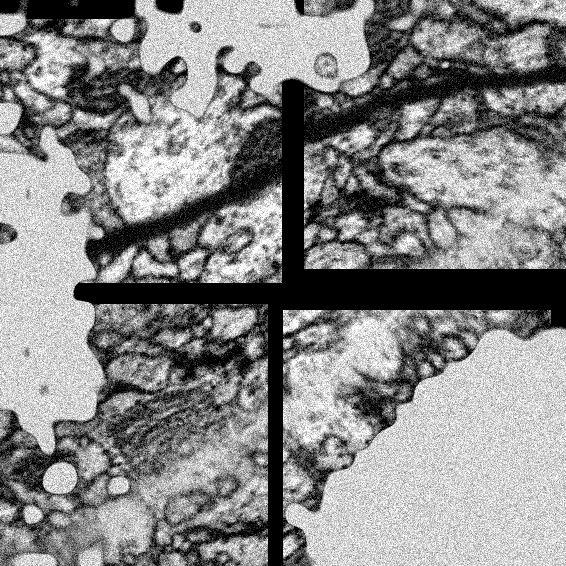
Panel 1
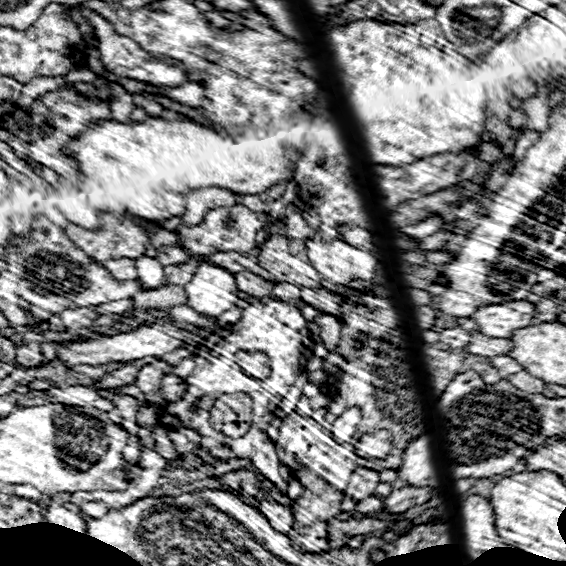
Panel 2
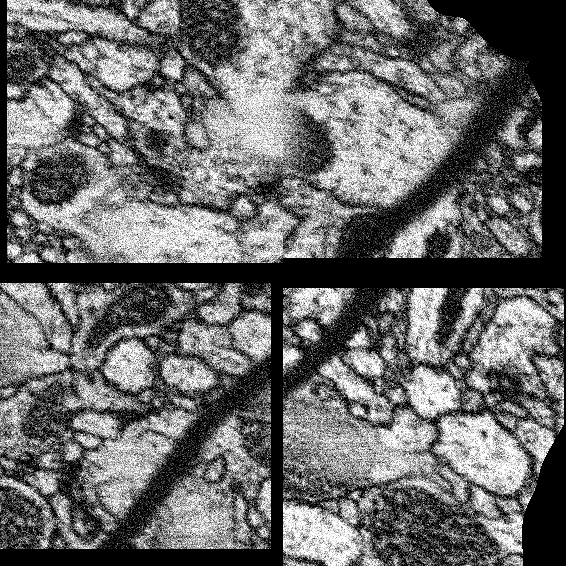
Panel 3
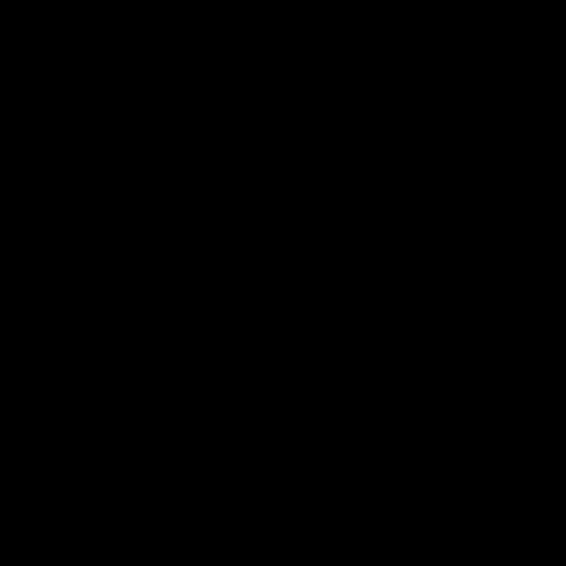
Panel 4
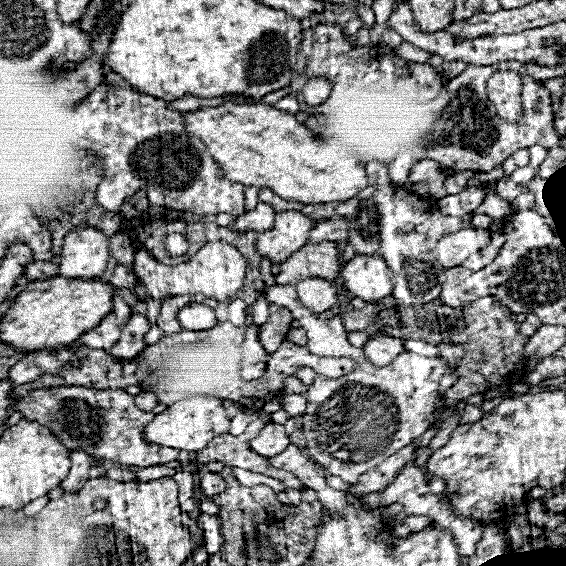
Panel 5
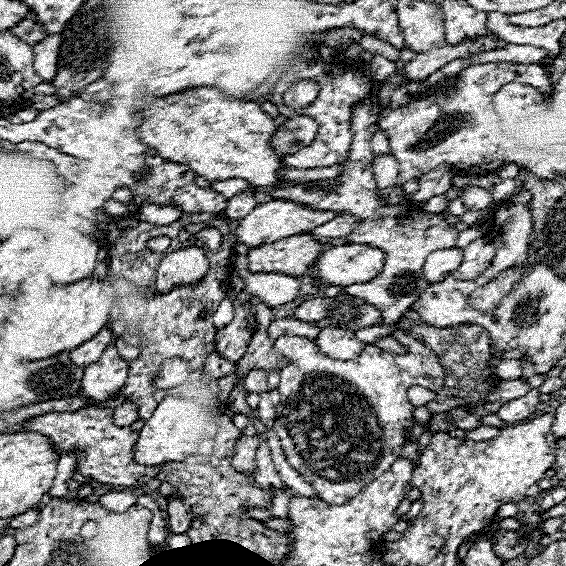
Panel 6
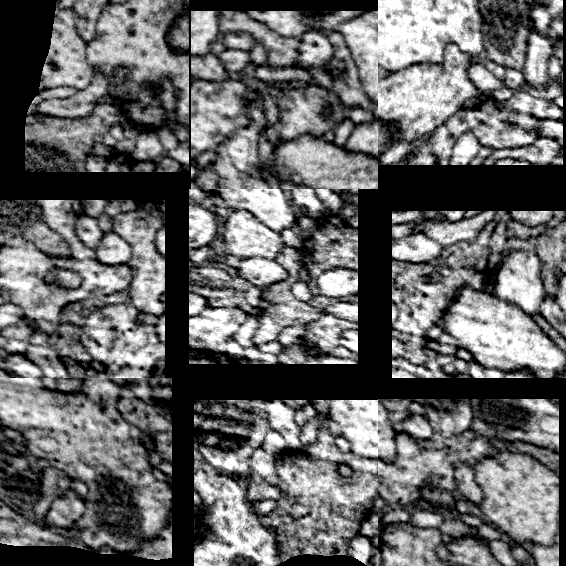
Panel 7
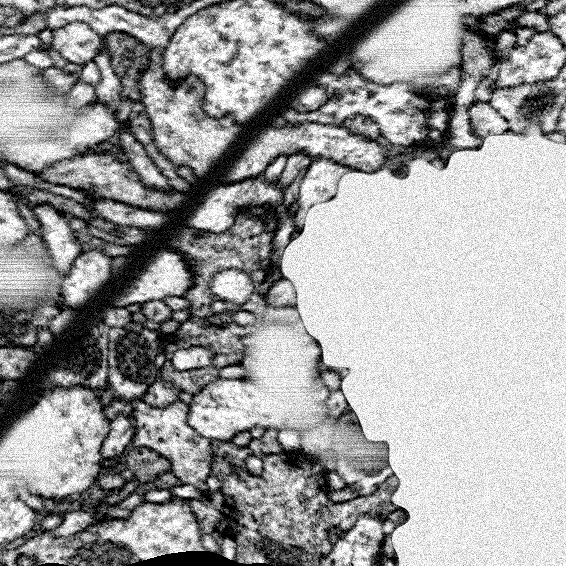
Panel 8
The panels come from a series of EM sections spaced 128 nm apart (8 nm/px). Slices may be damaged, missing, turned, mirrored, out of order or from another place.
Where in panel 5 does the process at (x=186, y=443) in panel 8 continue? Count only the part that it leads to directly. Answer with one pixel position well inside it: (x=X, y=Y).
(x=103, y=423)

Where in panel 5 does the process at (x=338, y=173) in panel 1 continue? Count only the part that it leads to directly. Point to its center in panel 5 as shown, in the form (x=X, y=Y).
(x=316, y=124)

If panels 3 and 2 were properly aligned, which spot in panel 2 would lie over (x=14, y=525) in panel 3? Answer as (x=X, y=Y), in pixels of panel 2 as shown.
(x=85, y=445)

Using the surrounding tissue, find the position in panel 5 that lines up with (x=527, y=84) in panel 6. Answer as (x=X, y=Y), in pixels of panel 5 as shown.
(x=525, y=69)

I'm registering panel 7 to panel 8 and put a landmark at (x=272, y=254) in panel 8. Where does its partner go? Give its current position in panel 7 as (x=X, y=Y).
(x=305, y=246)

